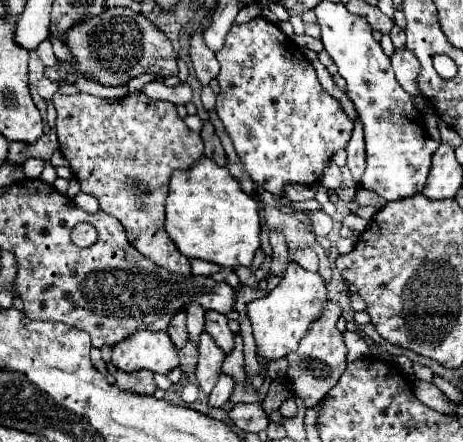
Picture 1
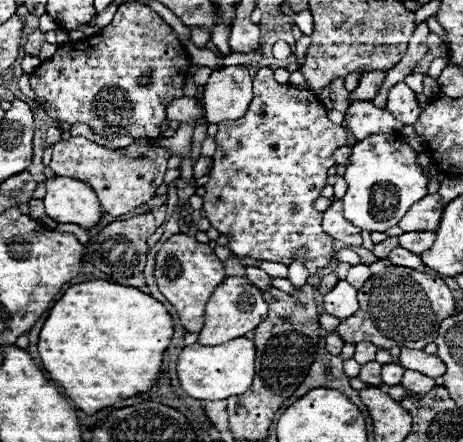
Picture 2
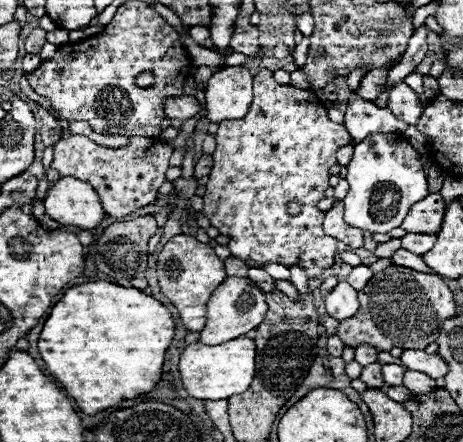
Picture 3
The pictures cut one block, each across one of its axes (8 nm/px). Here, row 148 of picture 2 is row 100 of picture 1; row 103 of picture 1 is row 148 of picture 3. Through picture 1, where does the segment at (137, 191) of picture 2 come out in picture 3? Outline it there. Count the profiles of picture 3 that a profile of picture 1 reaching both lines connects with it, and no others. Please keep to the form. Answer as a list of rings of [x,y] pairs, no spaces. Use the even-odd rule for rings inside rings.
[[[70,136],[54,144],[54,160],[50,168],[60,176],[74,176],[90,182],[102,200],[104,212],[114,218],[122,218],[156,200],[158,188],[164,184],[170,156],[170,146],[146,136],[132,138],[132,142],[124,148],[106,148],[88,140],[86,136]]]

